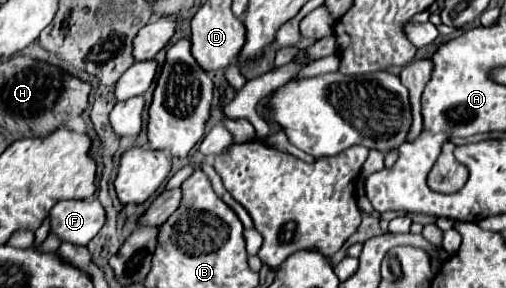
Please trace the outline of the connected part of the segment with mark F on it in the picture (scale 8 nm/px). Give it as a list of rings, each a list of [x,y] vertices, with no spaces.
[[[97,199],[61,201],[49,217],[51,233],[71,245],[87,245],[105,223],[105,211]]]

